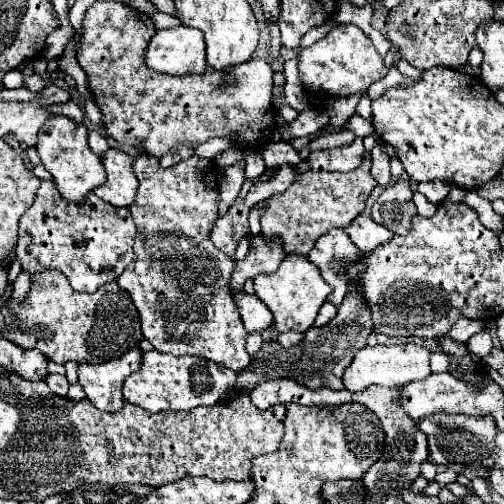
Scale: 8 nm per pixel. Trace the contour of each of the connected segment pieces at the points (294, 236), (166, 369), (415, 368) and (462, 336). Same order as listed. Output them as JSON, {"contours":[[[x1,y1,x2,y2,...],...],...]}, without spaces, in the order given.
{"contours":[[[365,155,365,163,349,173,329,173,329,171,307,171,303,175,299,175,299,179,287,187,287,191,267,199,267,209,261,217,261,231,263,235,267,235,267,239,271,239,273,235,281,235,285,251,287,253,297,253,297,255,307,255,311,251,311,247,315,245,315,239,323,233,327,233,333,227,347,227,347,223,351,223,363,209,365,209,365,201,371,195,373,187,377,185,377,181,371,177,369,173,369,155]],[[159,351,143,355,143,367,129,375,123,383,123,397,127,403,143,407,145,411,187,411,199,405,215,405,217,399,235,387,235,371,201,357,175,357]],[[407,343,407,345,375,345,363,347,355,353,351,365,343,373,343,385,347,391,363,391,369,385,383,385,383,387,401,387,411,381,419,381,427,377,429,371,429,351,421,345]],[[459,319,451,331,449,331,449,337,457,343,467,343,467,339,479,331,485,329,485,323,479,323,479,321,469,321,469,319]]]}

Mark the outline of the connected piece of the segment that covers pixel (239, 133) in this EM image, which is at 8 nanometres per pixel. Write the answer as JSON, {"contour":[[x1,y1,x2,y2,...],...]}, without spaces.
{"contour":[[95,1,85,13,81,35,83,37,79,39,77,47,77,61,87,73,89,89,97,107,101,109,105,131,117,143,131,147,141,145,145,153,161,159,171,147,187,145,195,149,197,145,213,137,237,139,253,149,263,149,271,141,277,123,273,107,273,69,265,59,257,57,243,65,235,65,231,69,231,73,235,75,233,85,223,85,223,75,219,75,219,71,183,77,157,73,145,65,145,51,151,37,155,35,155,25,151,17,117,1]]}

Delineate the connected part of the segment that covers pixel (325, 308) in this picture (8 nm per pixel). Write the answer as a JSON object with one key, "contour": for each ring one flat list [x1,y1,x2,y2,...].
{"contour":[[328,302,324,303,319,310,313,327,322,327,323,325,326,325,329,321,331,321,331,319,333,319,333,317,335,317,336,314,337,307]]}

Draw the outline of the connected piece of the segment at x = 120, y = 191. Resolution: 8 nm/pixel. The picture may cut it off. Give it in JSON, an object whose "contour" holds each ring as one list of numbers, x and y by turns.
{"contour":[[109,149,101,155,107,171,107,181,93,193,113,207,129,207,135,201,137,177,133,173,133,159,117,149]]}

